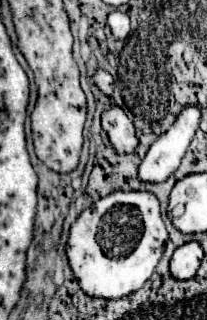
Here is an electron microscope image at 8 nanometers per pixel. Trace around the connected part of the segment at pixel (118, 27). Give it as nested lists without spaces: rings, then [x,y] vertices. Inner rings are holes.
[[[108,17],[108,25],[116,39],[126,39],[130,35],[130,19],[128,17]]]

